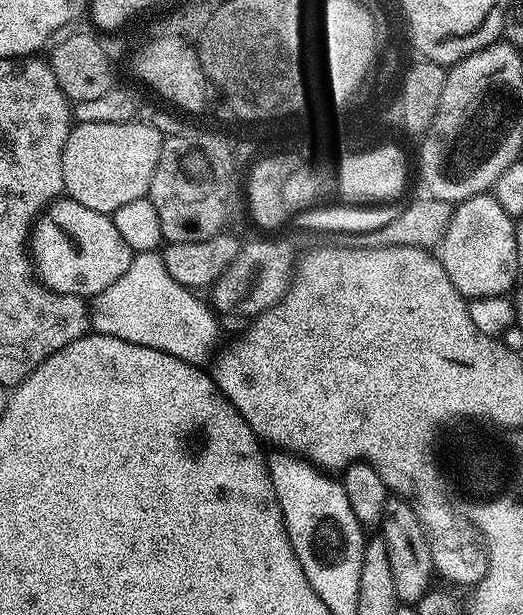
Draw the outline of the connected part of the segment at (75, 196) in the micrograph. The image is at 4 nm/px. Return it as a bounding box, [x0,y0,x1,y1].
[61,121,165,215]

